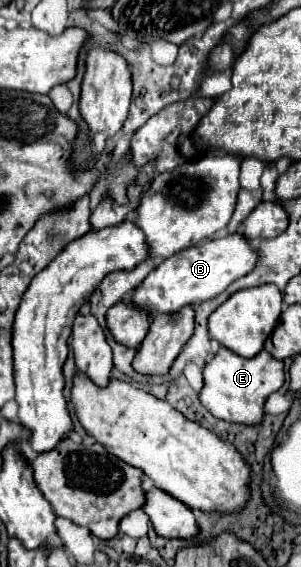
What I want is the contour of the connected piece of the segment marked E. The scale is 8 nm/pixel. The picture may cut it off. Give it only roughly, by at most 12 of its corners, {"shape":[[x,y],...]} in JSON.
{"shape":[[221,348],[203,368],[203,406],[259,426],[265,400],[285,384],[267,350]]}

